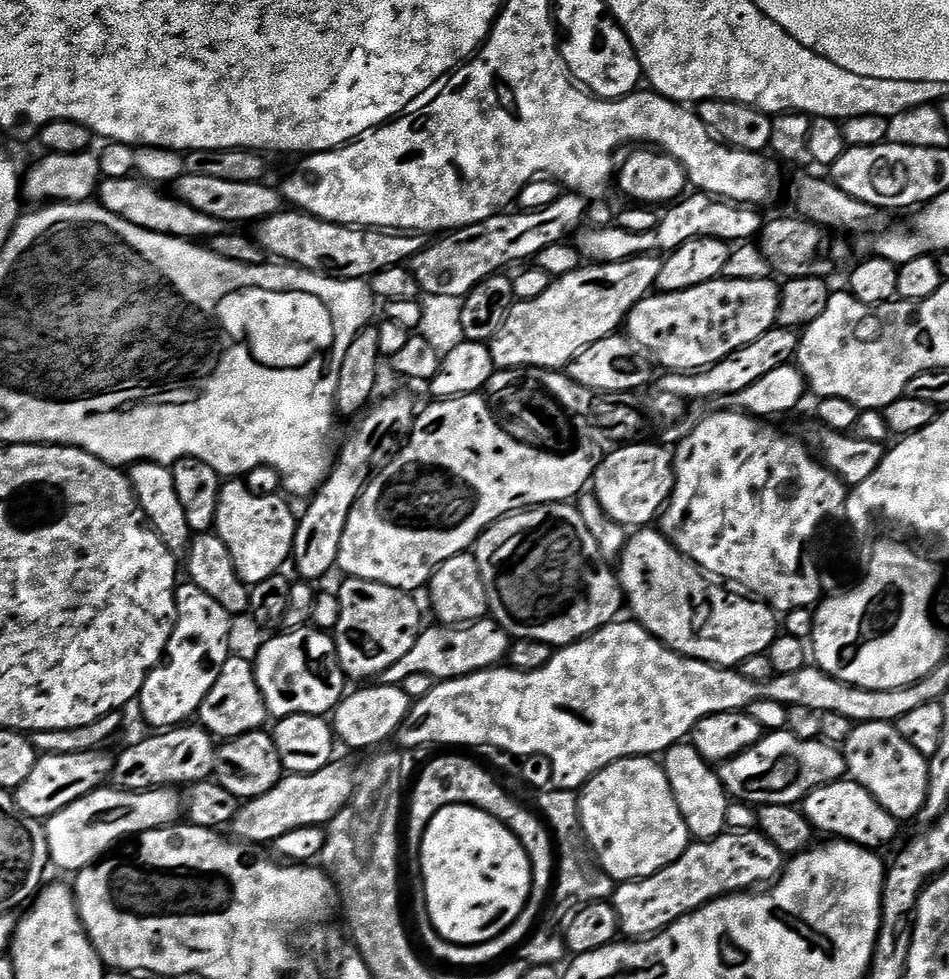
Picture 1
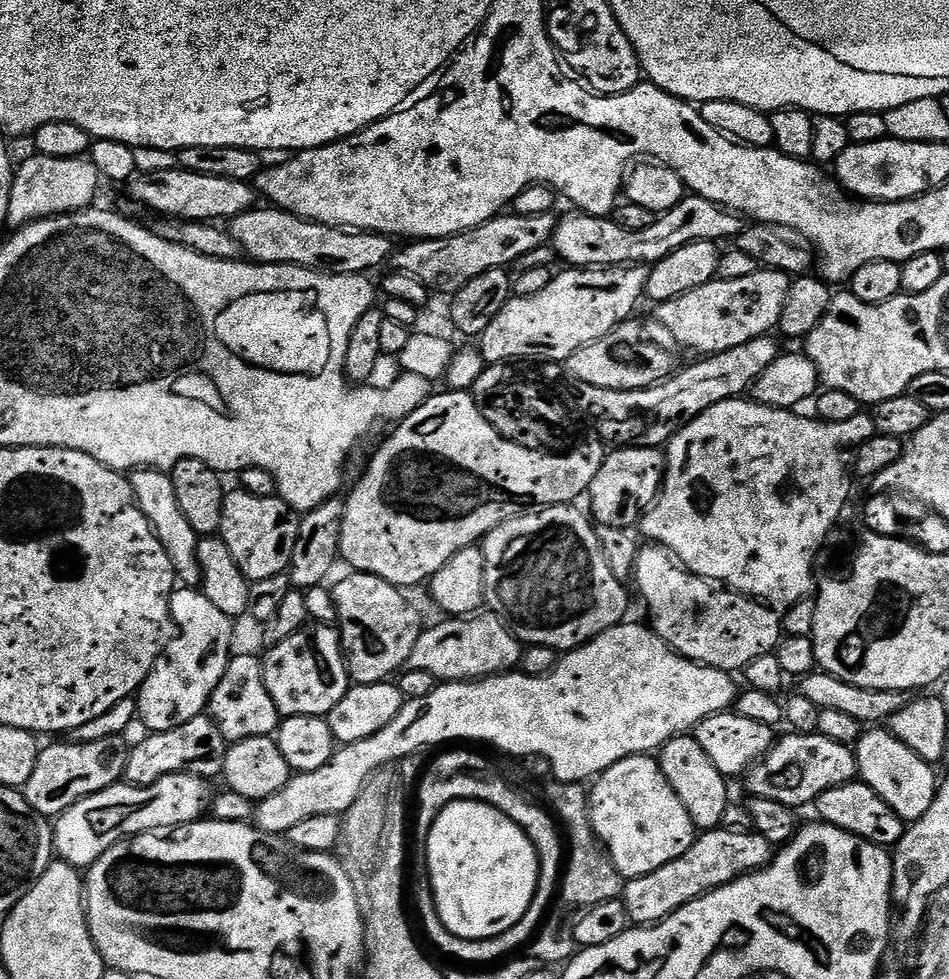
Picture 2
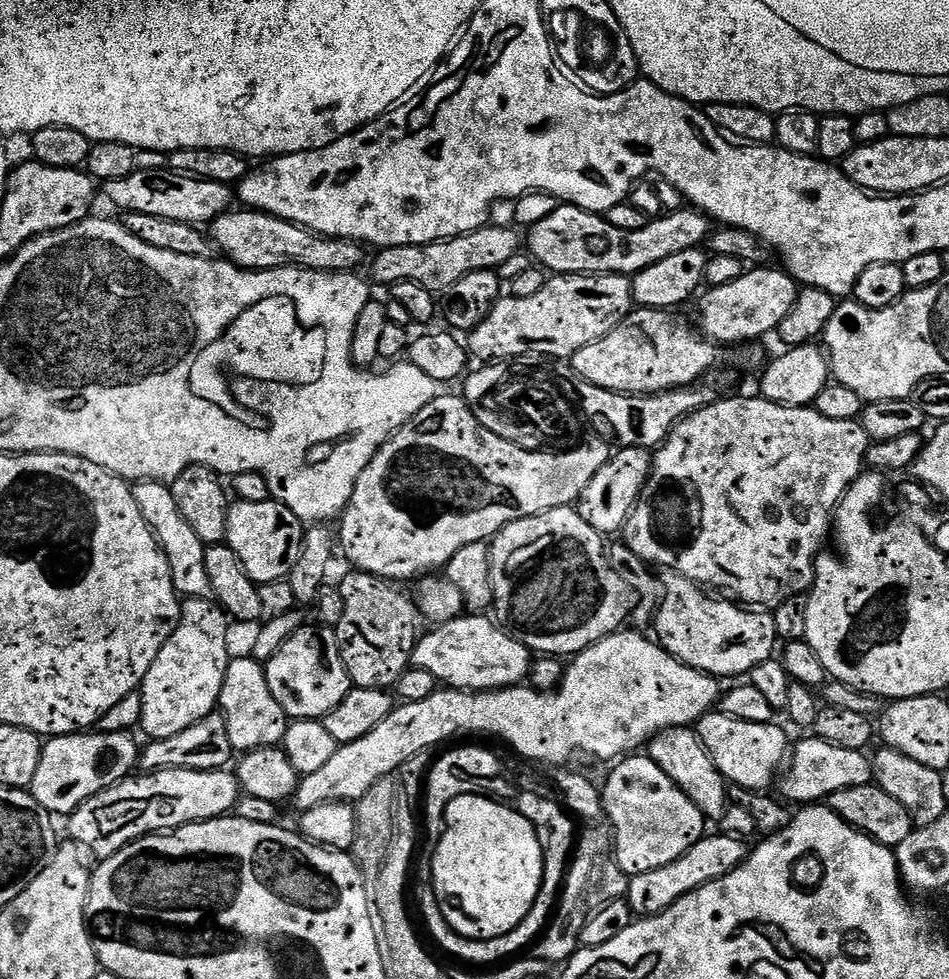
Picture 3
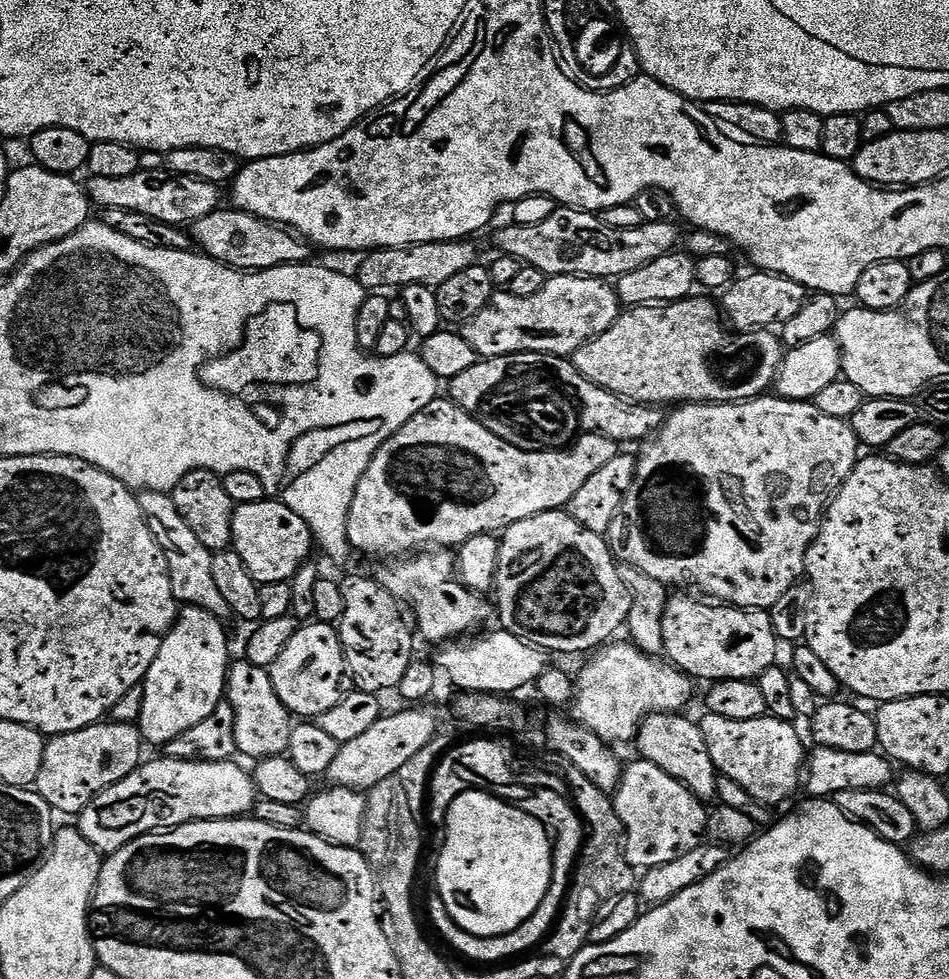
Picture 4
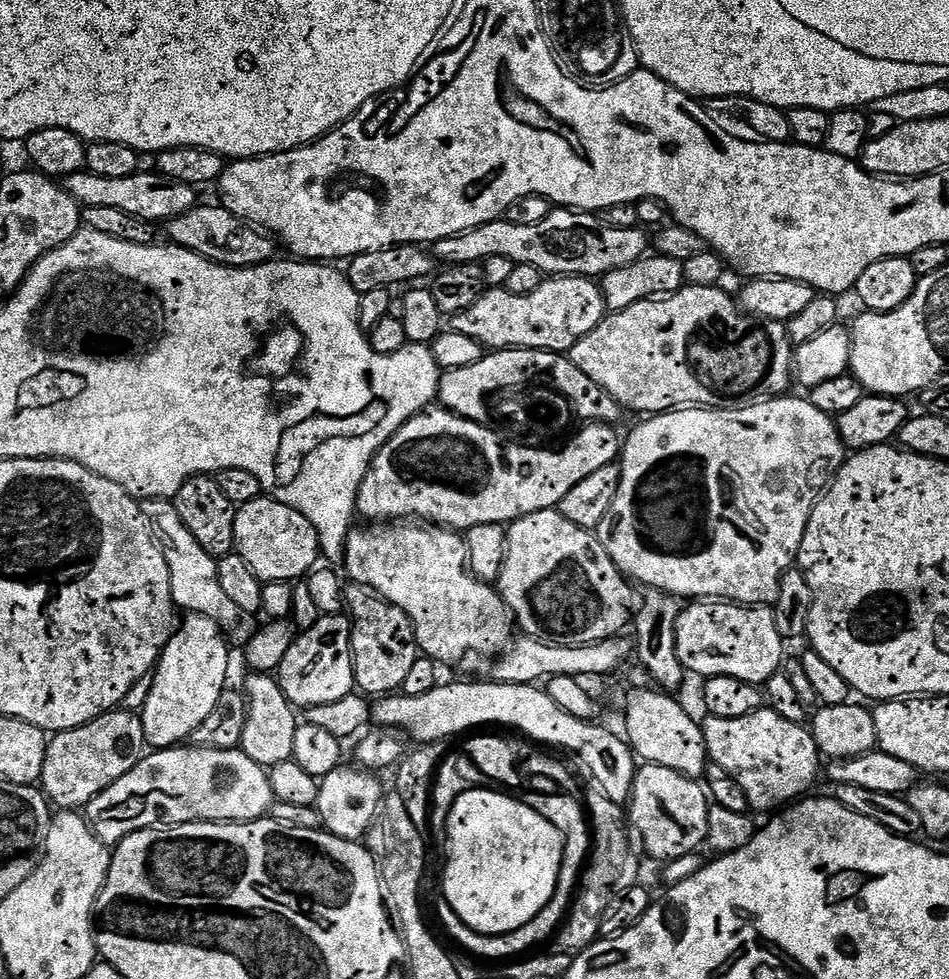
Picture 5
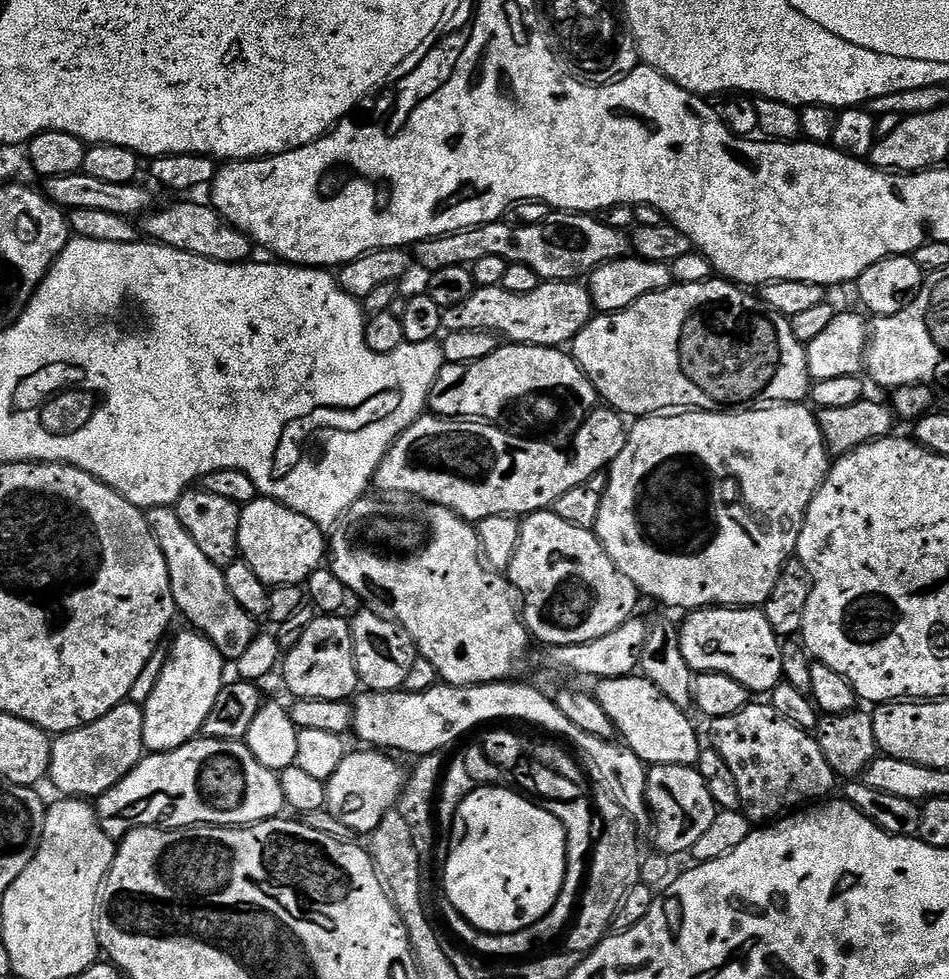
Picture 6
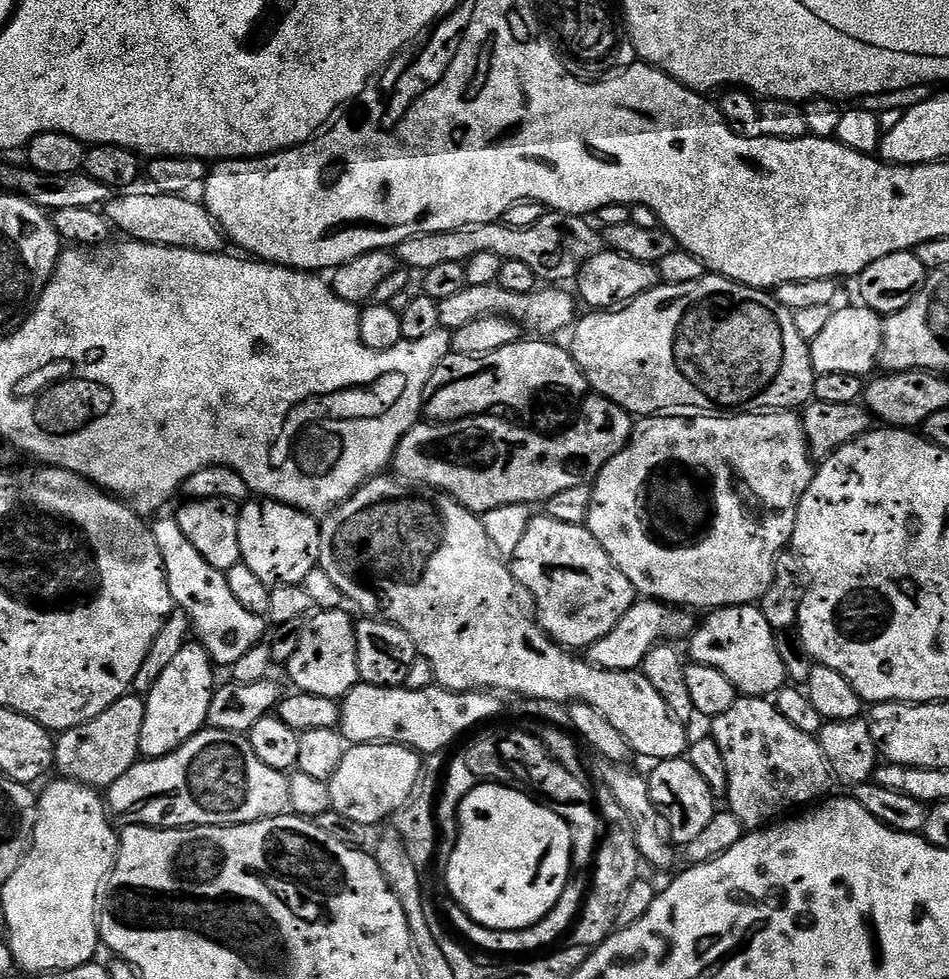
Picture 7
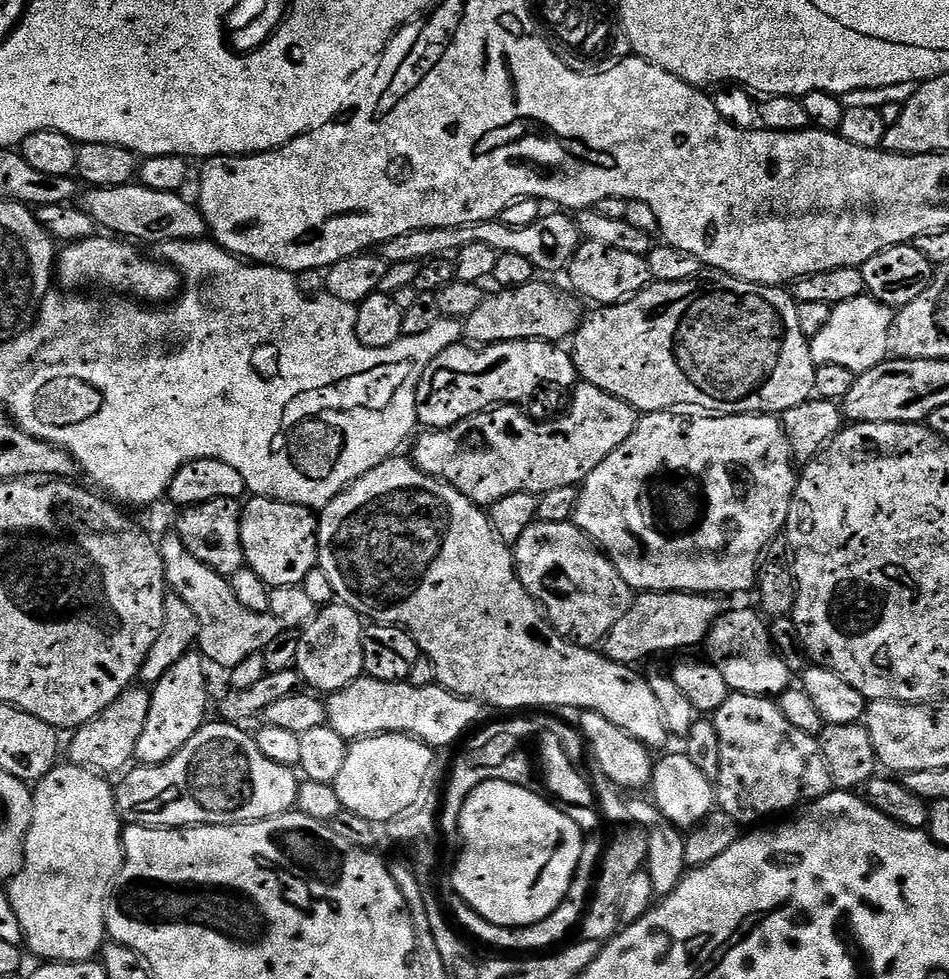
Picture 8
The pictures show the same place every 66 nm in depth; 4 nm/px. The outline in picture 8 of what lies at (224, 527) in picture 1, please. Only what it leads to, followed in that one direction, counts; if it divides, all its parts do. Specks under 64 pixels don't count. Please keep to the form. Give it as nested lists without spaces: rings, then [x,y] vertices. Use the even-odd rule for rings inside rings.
[[[253,495],[252,501],[249,504],[245,503],[242,508],[240,521],[242,522],[242,550],[247,567],[254,570],[254,574],[258,574],[258,578],[262,578],[262,582],[266,582],[269,589],[277,588],[278,586],[294,586],[295,584],[303,585],[306,574],[310,574],[310,570],[317,567],[318,564],[318,538],[316,537],[316,529],[318,527],[317,517],[314,515],[313,509],[303,508],[297,504],[287,504],[281,500],[272,500],[268,496]]]

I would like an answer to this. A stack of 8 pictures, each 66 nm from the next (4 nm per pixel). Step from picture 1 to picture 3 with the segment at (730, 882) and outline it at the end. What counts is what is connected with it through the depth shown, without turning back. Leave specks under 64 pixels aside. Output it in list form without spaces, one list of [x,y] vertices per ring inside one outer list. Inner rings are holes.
[[[705,834],[682,858],[674,858],[666,866],[658,866],[658,870],[646,870],[646,874],[638,874],[631,877],[628,881],[627,902],[632,907],[633,913],[637,917],[657,916],[658,913],[664,912],[678,898],[730,874],[737,866],[747,858],[750,848],[741,837],[726,836],[723,834]]]

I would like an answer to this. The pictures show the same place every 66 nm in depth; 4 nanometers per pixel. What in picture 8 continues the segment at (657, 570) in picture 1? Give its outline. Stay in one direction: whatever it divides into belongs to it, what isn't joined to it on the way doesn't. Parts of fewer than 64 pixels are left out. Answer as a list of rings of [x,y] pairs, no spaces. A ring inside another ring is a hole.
[[[740,608],[737,612],[725,611],[712,627],[712,633],[706,641],[707,648],[707,659],[718,670],[718,674],[726,678],[732,692],[778,698],[793,683],[794,674],[772,645],[769,625],[759,611],[751,612],[748,608]]]

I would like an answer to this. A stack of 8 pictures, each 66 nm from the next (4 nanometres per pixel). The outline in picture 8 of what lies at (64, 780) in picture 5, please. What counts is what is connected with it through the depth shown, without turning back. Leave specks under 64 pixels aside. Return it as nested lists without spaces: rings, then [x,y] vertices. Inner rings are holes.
[[[133,686],[118,694],[118,698],[114,698],[114,702],[110,702],[110,706],[102,710],[102,714],[98,714],[89,724],[84,724],[71,733],[72,741],[69,744],[67,741],[66,744],[67,759],[83,768],[91,768],[93,772],[123,773],[133,763],[138,738],[142,738],[146,717],[150,715],[151,701],[151,691],[144,686]]]

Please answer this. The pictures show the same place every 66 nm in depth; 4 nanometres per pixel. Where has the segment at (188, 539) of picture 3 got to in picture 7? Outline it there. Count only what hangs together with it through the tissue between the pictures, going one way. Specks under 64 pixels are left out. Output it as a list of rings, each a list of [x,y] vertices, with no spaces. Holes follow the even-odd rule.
[[[174,518],[160,520],[151,525],[154,542],[162,550],[162,562],[166,570],[166,582],[170,586],[172,603],[188,616],[188,622],[195,639],[210,654],[213,665],[231,666],[253,646],[265,639],[265,617],[250,614],[246,606],[238,603],[238,598],[230,594],[230,586],[225,573],[214,570],[194,545],[182,534],[182,526]]]

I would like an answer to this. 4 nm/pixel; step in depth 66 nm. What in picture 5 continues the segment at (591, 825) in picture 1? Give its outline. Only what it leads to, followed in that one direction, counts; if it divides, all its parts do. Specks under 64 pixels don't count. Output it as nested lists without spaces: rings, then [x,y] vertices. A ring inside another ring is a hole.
[[[644,762],[637,767],[626,812],[645,850],[659,862],[667,862],[696,852],[703,845],[709,807],[710,797],[700,780],[691,780],[666,766]]]

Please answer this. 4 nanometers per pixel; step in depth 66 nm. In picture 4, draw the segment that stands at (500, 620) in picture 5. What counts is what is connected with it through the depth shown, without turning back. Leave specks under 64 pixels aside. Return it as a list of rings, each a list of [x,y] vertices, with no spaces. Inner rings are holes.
[[[428,550],[423,554],[412,554],[401,559],[397,563],[400,564],[397,568],[392,565],[395,563],[385,564],[388,565],[378,573],[380,583],[386,590],[395,594],[397,600],[407,605],[410,612],[412,607],[411,615],[414,617],[415,627],[419,635],[421,632],[426,639],[447,642],[453,638],[463,637],[468,634],[464,632],[478,627],[487,618],[488,608],[484,605],[485,597],[481,593],[473,592],[457,579],[458,560],[451,551]]]

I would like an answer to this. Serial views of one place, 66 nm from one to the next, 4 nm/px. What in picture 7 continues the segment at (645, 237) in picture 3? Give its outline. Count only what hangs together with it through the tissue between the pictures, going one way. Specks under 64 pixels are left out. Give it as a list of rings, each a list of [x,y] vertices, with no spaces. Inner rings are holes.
[[[549,211],[541,220],[534,222],[534,226],[511,228],[509,224],[503,222],[462,226],[449,232],[418,234],[414,238],[406,238],[406,242],[397,244],[394,251],[397,261],[405,269],[413,273],[416,271],[416,274],[423,274],[442,262],[464,264],[470,258],[474,258],[474,254],[489,252],[498,254],[504,261],[513,260],[530,266],[530,270],[534,270],[534,274],[541,281],[572,282],[586,261],[606,248],[601,229],[591,228],[588,222],[582,216]]]

